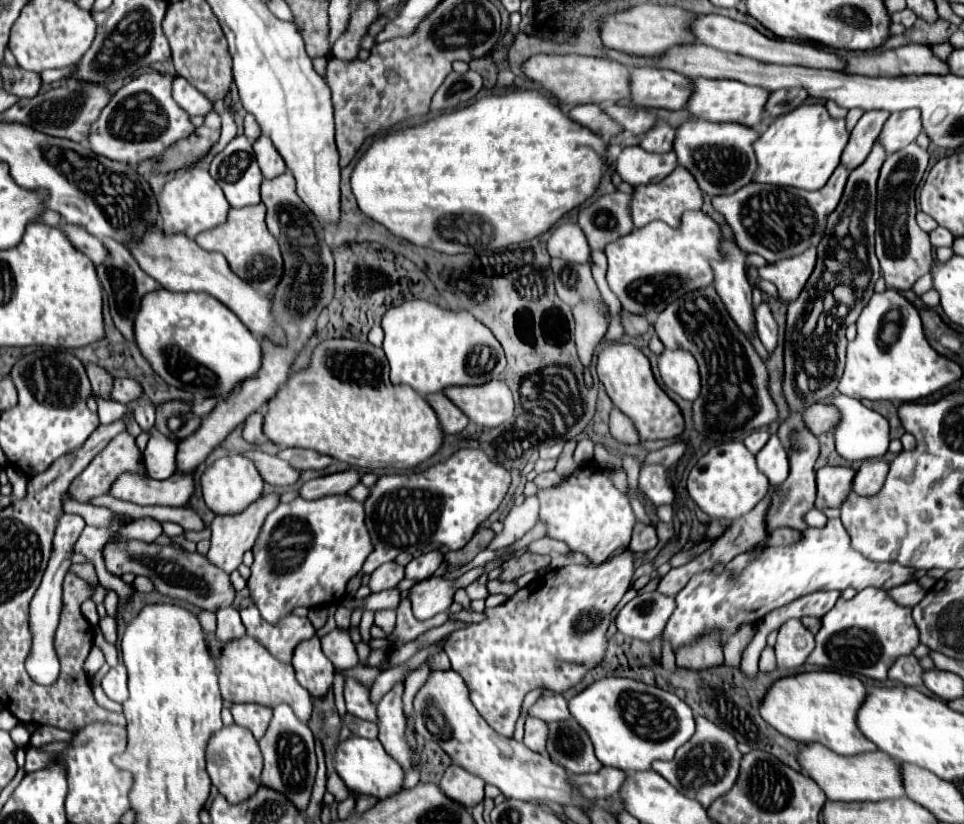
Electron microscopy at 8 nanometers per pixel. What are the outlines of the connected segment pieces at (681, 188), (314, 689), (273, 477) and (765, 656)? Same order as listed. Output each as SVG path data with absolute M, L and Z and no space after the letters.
M677 166L673 174L669 174L667 178L663 178L659 182L633 186L633 194L631 194L633 226L635 228L643 228L653 220L661 220L661 222L669 224L671 228L679 228L683 212L699 210L701 204L703 204L703 192L699 190L697 182L693 180L693 176L689 176L689 172L685 172L685 168Z
M313 636L295 648L293 668L299 684L307 688L311 696L323 696L333 684L335 666L323 654L319 636Z
M251 450L251 452L245 452L245 456L249 460L253 460L253 464L257 466L261 478L271 484L271 486L291 486L291 484L297 484L301 472L291 468L289 464L285 464L283 460L279 460L277 456L271 456L271 454L265 454L265 452L257 452L257 450Z
M767 646L767 648L763 650L761 660L759 660L759 670L765 672L765 674L769 674L769 672L775 670L775 656L773 656L773 648Z

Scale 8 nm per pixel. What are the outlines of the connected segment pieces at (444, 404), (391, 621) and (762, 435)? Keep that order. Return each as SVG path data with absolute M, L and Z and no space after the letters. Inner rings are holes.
M445 394L427 396L427 402L435 410L445 434L459 434L469 424L469 418Z
M383 610L383 612L377 612L375 614L375 624L379 628L383 628L383 632L389 636L395 628L395 612L393 610Z
M755 430L753 434L749 434L749 436L743 440L743 444L745 444L753 454L757 454L757 452L765 446L767 440L769 440L769 432L767 432L767 430Z

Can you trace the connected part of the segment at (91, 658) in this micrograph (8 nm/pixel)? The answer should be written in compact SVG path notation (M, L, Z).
M93 646L93 648L91 648L91 654L87 656L87 662L85 662L85 672L87 672L89 676L93 676L103 664L105 664L103 652L99 650L99 646Z

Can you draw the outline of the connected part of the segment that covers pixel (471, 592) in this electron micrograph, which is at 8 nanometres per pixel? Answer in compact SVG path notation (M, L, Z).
M477 580L477 582L473 582L473 584L469 584L469 586L465 588L465 592L467 592L467 596L469 596L469 598L483 598L483 600L485 600L485 598L489 596L489 594L487 594L485 584L483 584L483 582L479 582L479 580Z

